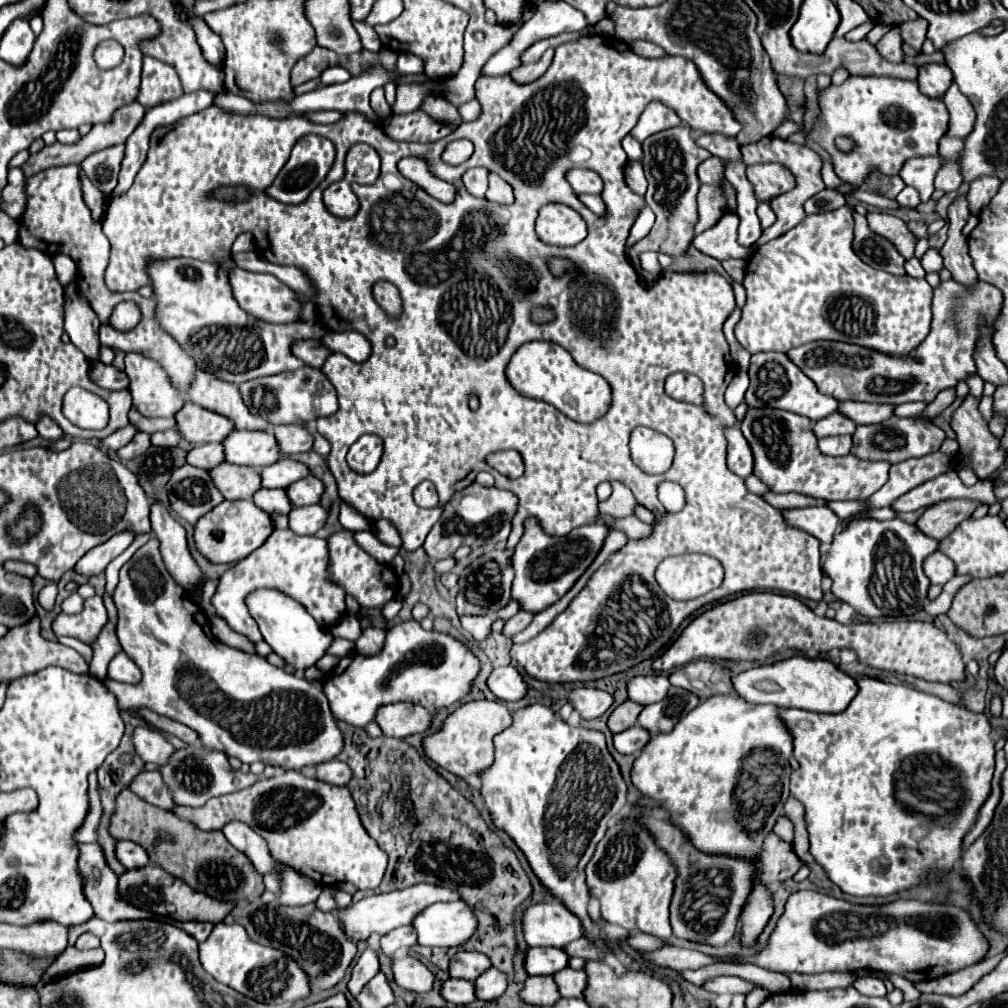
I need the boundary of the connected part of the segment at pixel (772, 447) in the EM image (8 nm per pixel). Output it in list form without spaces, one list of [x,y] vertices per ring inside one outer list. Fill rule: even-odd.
[[[748,409],[740,423],[744,437],[754,453],[754,475],[760,477],[774,493],[804,493],[826,501],[864,501],[874,495],[886,481],[890,463],[862,461],[848,453],[846,457],[826,457],[818,453],[812,421],[782,409]]]

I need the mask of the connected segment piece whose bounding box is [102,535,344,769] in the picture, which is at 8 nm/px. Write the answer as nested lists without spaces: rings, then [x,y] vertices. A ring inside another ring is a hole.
[[[152,535],[150,541],[148,541],[146,545],[142,545],[142,547],[132,555],[132,559],[130,559],[128,563],[124,563],[124,567],[120,569],[120,583],[118,583],[118,587],[116,587],[116,591],[114,591],[114,603],[116,603],[116,609],[118,609],[118,627],[116,627],[116,631],[118,631],[120,645],[122,645],[124,653],[130,655],[130,657],[134,659],[134,663],[136,663],[136,665],[140,667],[140,671],[142,671],[142,681],[136,683],[136,685],[118,683],[118,681],[112,681],[110,677],[106,677],[106,679],[102,681],[102,683],[106,685],[106,689],[110,689],[110,693],[114,693],[114,697],[116,697],[120,709],[148,707],[148,709],[156,711],[158,715],[170,717],[170,719],[174,719],[174,721],[180,721],[182,725],[186,725],[186,727],[190,727],[190,729],[194,729],[194,731],[198,733],[198,739],[200,739],[200,743],[202,743],[204,747],[208,747],[208,749],[212,749],[212,751],[222,751],[222,753],[226,753],[228,757],[236,757],[236,759],[240,759],[240,761],[246,763],[246,765],[252,765],[252,763],[260,761],[260,763],[264,763],[264,765],[274,765],[274,767],[280,767],[280,769],[300,769],[300,767],[310,767],[310,765],[318,765],[318,763],[324,763],[324,761],[332,761],[332,759],[340,753],[340,749],[342,749],[342,745],[344,745],[342,733],[340,733],[340,729],[338,729],[338,725],[336,725],[336,721],[334,721],[334,717],[332,717],[332,713],[330,713],[330,709],[328,709],[328,699],[326,699],[322,687],[320,687],[318,683],[306,681],[304,677],[298,677],[298,675],[294,675],[294,673],[288,673],[288,671],[284,671],[284,669],[280,669],[280,667],[270,665],[270,663],[268,663],[264,657],[260,657],[260,655],[244,653],[244,651],[238,651],[238,649],[232,649],[232,647],[220,643],[220,641],[210,633],[208,617],[206,617],[206,613],[202,611],[202,607],[196,605],[196,611],[192,611],[192,613],[186,609],[184,603],[194,603],[194,601],[190,599],[190,595],[188,595],[180,585],[174,583],[174,579],[172,579],[170,573],[166,571],[166,567],[164,567],[164,563],[162,563],[162,557],[160,557],[160,551],[158,551],[158,541],[156,541],[154,535]]]

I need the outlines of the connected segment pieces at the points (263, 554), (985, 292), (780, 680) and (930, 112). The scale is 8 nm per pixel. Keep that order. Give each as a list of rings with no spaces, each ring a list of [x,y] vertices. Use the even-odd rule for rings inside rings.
[[[274,529],[272,535],[264,541],[264,545],[260,545],[246,559],[232,565],[228,571],[224,571],[218,589],[212,597],[212,605],[216,607],[216,613],[222,619],[226,619],[226,623],[236,633],[242,633],[252,643],[258,643],[262,641],[262,635],[258,631],[256,621],[250,617],[250,611],[246,609],[246,597],[256,589],[274,587],[286,593],[288,597],[300,601],[322,629],[330,629],[346,613],[346,601],[344,601],[346,595],[338,585],[328,581],[326,563],[328,563],[328,547],[324,539],[318,537],[308,539],[292,533],[290,529]]]
[[[942,281],[942,285],[938,289],[934,289],[934,299],[932,299],[932,327],[930,333],[926,337],[926,341],[914,349],[910,353],[910,357],[890,357],[860,345],[848,345],[848,343],[838,343],[838,341],[814,341],[814,343],[806,343],[802,347],[790,349],[788,357],[816,383],[818,391],[824,395],[832,395],[834,399],[848,401],[848,399],[856,399],[856,401],[870,401],[870,403],[892,403],[892,405],[900,405],[900,403],[908,403],[908,401],[934,401],[934,397],[946,389],[946,387],[954,387],[960,379],[966,379],[968,373],[976,371],[974,365],[974,341],[978,337],[978,325],[980,319],[986,317],[986,321],[992,325],[1000,305],[1002,305],[1003,295],[992,285],[977,281],[976,287],[970,291],[966,287],[962,287],[956,281]]]
[[[792,657],[774,665],[764,665],[764,667],[754,667],[748,669],[740,675],[732,677],[732,685],[738,697],[742,697],[748,703],[772,703],[776,707],[796,707],[796,709],[806,709],[806,711],[816,711],[816,713],[838,713],[846,709],[846,705],[854,699],[858,687],[852,677],[848,677],[844,671],[840,671],[834,663],[826,659],[806,659],[806,657]],[[760,681],[772,681],[780,689],[778,691],[762,691],[758,689],[756,683]]]
[[[848,77],[842,85],[830,85],[820,91],[820,121],[812,133],[812,139],[818,141],[834,159],[836,175],[846,181],[860,185],[872,169],[880,169],[886,175],[896,175],[902,163],[910,157],[930,157],[938,153],[938,141],[948,131],[948,109],[942,99],[930,99],[920,93],[916,81],[894,79],[894,77]],[[850,135],[856,141],[856,149],[848,155],[832,149],[834,137]]]

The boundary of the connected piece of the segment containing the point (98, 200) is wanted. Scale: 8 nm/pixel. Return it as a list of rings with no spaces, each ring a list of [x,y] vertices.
[[[80,166],[79,168],[83,199],[88,209],[90,209],[90,213],[92,213],[92,219],[94,219],[96,223],[102,223],[102,217],[104,217],[104,213],[106,213],[108,197],[94,186]]]

